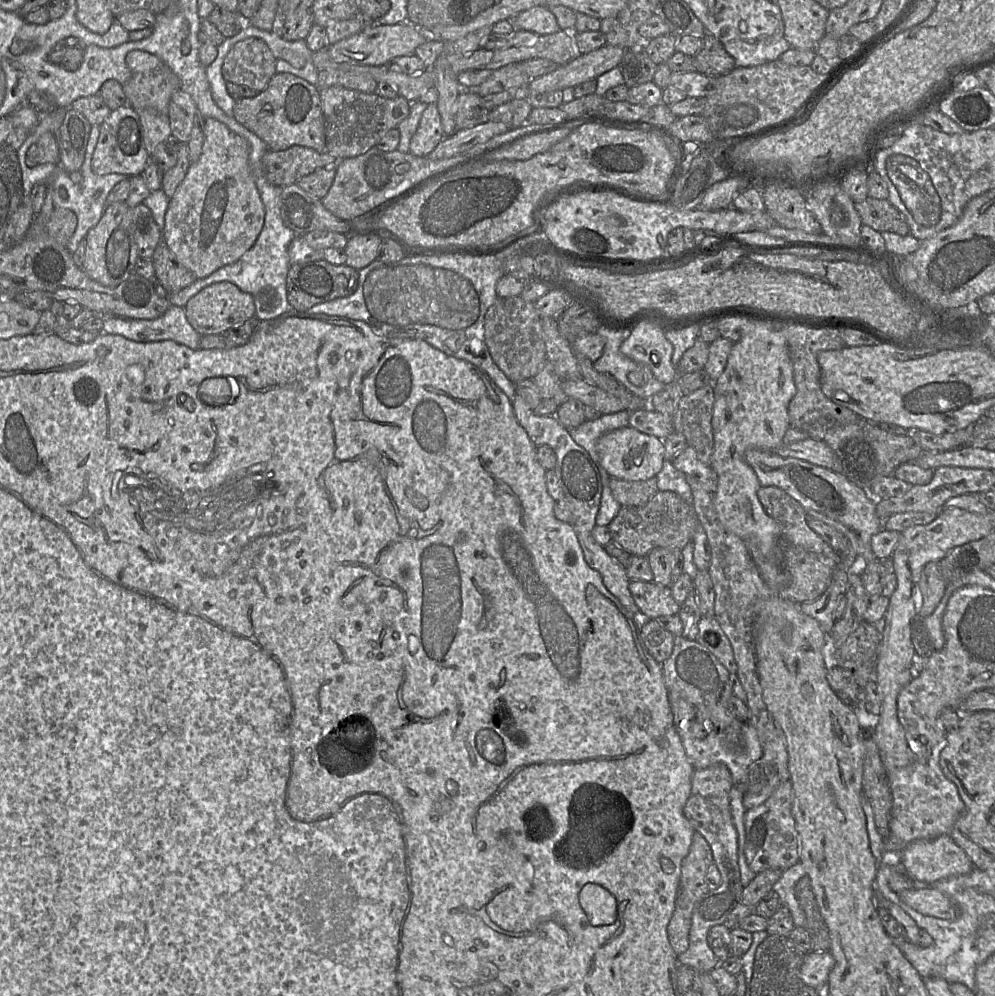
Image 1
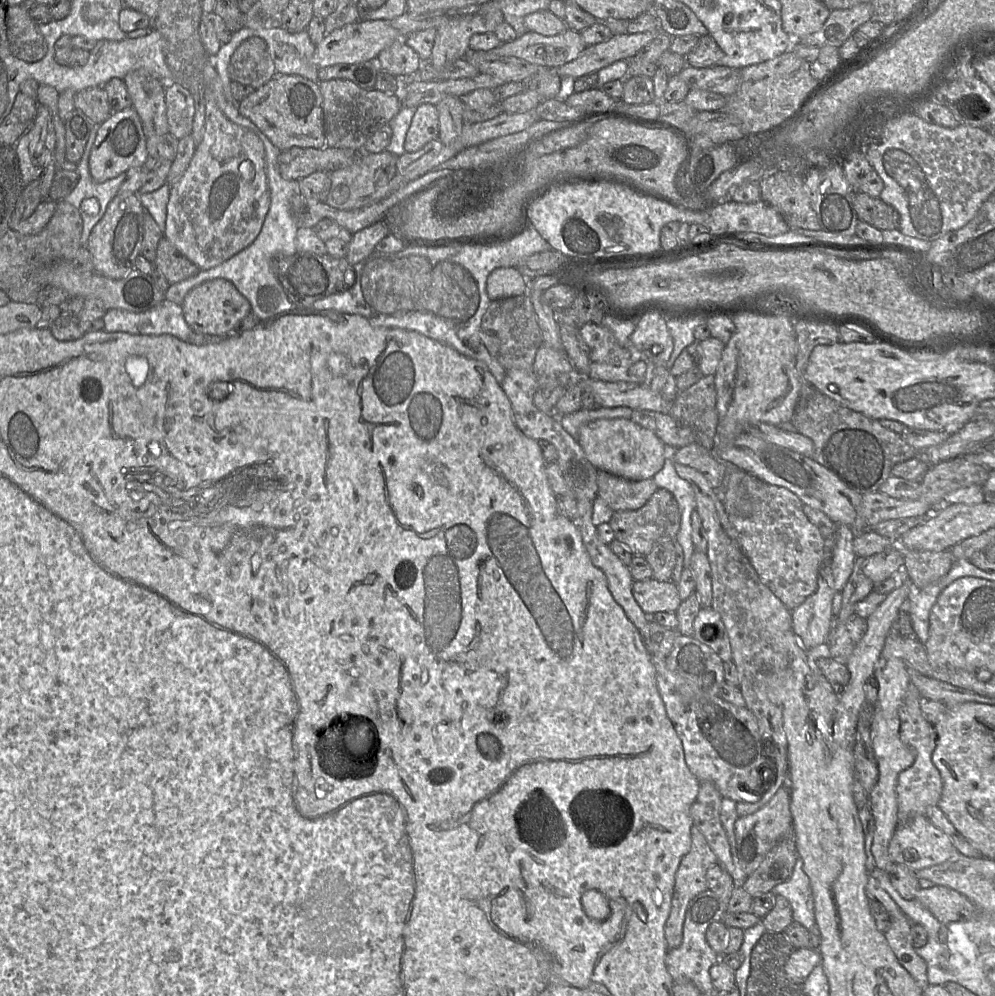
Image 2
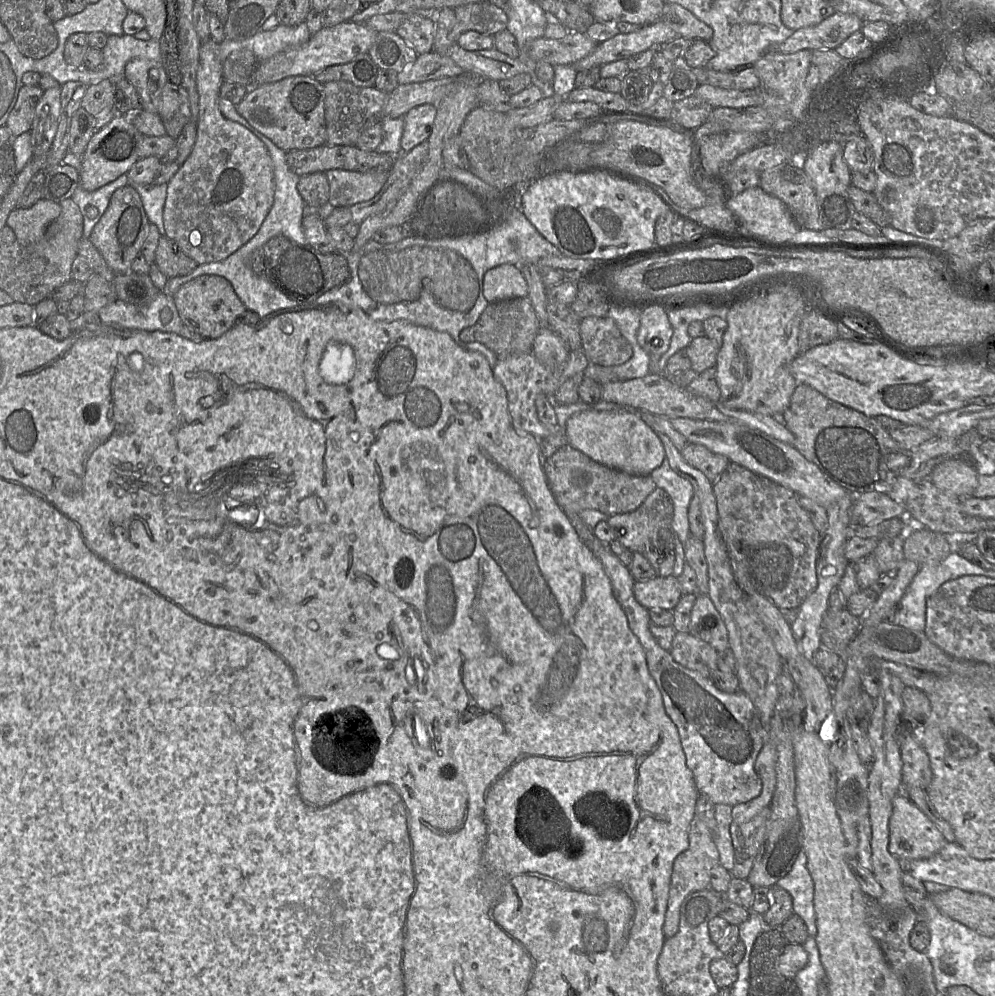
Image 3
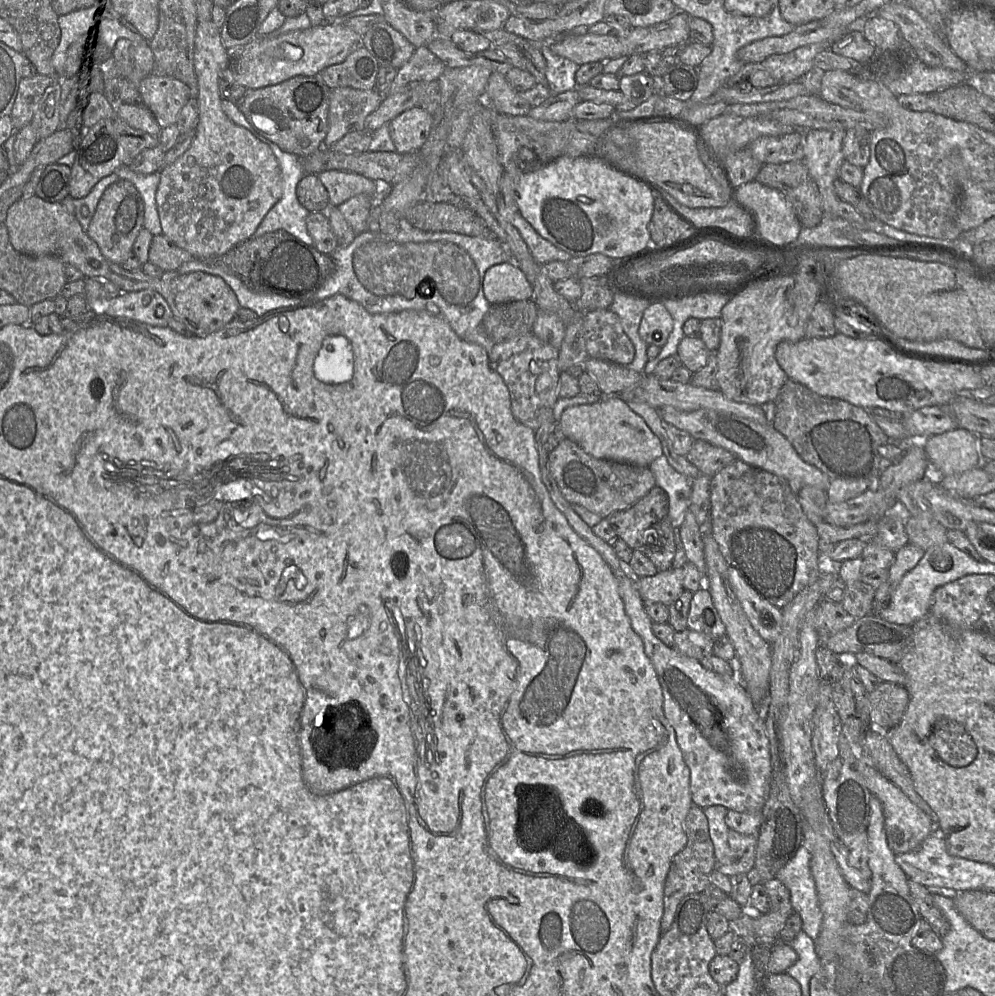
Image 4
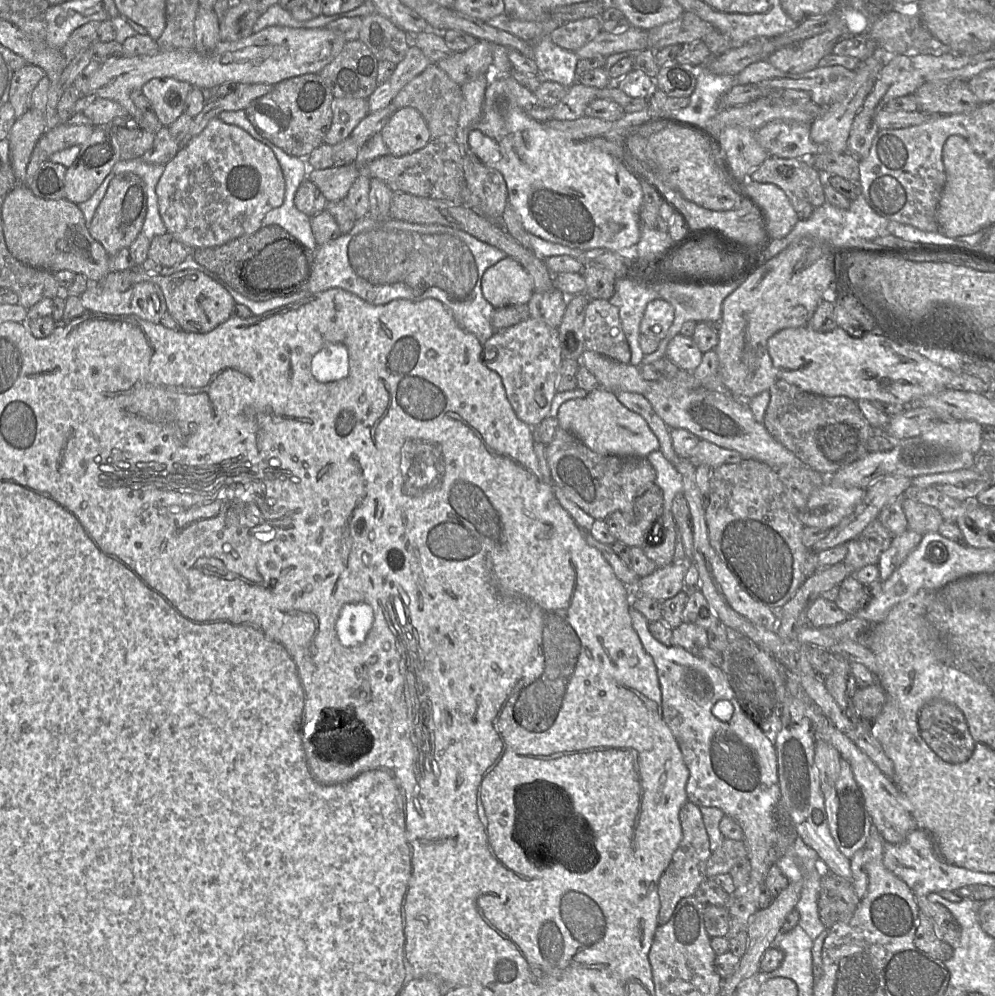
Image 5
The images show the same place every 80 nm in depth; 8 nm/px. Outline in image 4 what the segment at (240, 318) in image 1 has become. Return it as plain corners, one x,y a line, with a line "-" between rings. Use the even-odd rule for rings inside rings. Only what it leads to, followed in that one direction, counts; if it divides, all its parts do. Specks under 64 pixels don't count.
205,272
181,274
166,283
166,301
173,318
182,322
195,336
207,336
230,323
241,307
235,293
223,278

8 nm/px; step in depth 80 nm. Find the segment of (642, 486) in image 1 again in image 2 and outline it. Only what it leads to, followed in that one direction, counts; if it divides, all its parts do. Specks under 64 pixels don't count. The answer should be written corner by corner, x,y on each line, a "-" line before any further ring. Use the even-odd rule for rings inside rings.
598,470
597,497
614,512
637,510
643,507
658,489
652,478
634,481

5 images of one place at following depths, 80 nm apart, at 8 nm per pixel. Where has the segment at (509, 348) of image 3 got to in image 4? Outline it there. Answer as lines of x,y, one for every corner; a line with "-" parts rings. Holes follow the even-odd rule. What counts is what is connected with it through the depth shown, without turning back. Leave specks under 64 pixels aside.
533,299
492,304
481,322
496,344
532,332
539,308

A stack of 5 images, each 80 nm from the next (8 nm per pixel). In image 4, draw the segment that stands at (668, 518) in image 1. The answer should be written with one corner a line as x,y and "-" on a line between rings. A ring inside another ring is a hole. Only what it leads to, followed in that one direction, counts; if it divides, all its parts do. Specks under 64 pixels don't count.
659,486
653,487
643,498
641,498
632,507
616,511
609,515
606,519
608,520
611,528
616,532
617,537
621,538
632,550
639,549
642,551
642,547
648,545
647,542
653,541
654,538
648,539
650,532
653,532
653,526
665,519
668,516
669,500
666,492

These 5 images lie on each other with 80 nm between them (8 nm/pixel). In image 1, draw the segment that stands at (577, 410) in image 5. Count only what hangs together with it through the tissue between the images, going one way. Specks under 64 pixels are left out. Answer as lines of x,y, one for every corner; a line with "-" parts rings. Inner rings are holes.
627,426
610,431
597,441
599,465
611,477
625,481
644,481
656,477
665,460
663,440

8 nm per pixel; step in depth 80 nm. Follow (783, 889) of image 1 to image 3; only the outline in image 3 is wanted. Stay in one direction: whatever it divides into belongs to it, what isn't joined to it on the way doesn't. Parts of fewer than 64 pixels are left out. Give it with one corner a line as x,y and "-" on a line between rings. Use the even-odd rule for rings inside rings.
804,850
799,852
790,872
777,884
791,895
794,913
802,918
809,935
816,940
814,883
807,869
807,855

